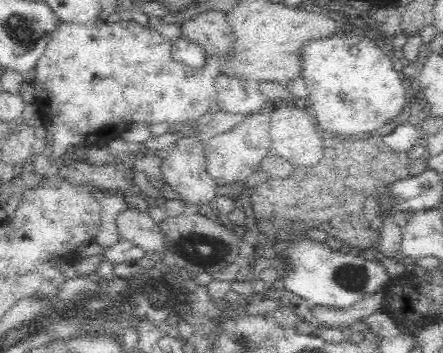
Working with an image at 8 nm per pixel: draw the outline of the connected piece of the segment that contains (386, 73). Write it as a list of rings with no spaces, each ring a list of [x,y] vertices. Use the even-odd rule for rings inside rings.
[[[334,34],[330,38],[320,38],[314,42],[308,42],[301,51],[303,70],[300,74],[308,89],[311,106],[314,106],[316,120],[320,128],[336,132],[336,134],[364,134],[382,128],[390,120],[394,120],[398,114],[404,114],[407,110],[406,88],[404,87],[401,73],[396,72],[390,58],[382,52],[374,42],[374,37],[358,36],[358,34]]]

